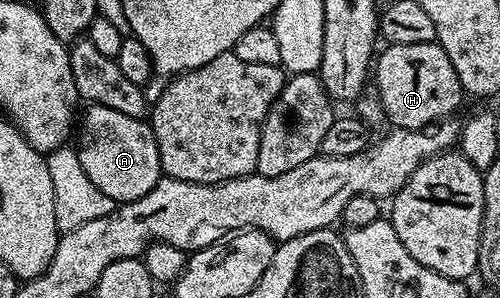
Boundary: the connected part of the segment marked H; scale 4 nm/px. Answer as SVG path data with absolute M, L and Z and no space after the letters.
M438 42L425 45L387 45L378 52L373 63L373 83L377 90L377 98L382 107L382 114L386 122L391 122L392 128L404 127L414 131L422 131L440 121L454 116L459 102L465 99L465 92L461 81L457 81L457 73L449 62L445 49Z

